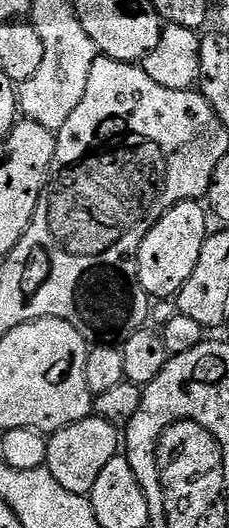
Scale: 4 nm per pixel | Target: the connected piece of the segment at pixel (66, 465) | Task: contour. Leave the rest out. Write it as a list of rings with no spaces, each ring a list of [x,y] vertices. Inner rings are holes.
[[[90,416],[71,424],[62,430],[54,430],[48,435],[47,460],[45,466],[67,488],[67,492],[75,492],[88,496],[95,488],[95,480],[99,480],[99,472],[107,465],[107,460],[118,457],[119,430],[107,420]]]

